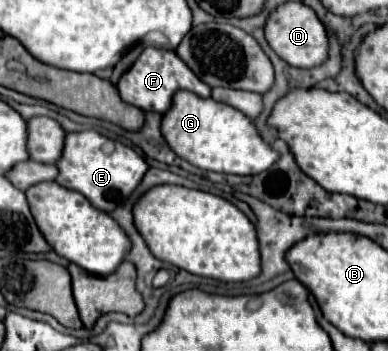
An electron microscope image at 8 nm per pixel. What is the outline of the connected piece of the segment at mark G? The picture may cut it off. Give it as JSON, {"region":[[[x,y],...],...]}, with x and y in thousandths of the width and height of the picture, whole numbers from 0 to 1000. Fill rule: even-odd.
{"region":[[[492,259],[451,265],[446,299],[420,333],[415,373],[461,447],[534,487],[657,499],[688,487],[719,453],[719,436],[668,385],[657,350],[637,339],[637,328],[554,282],[523,282]]]}

